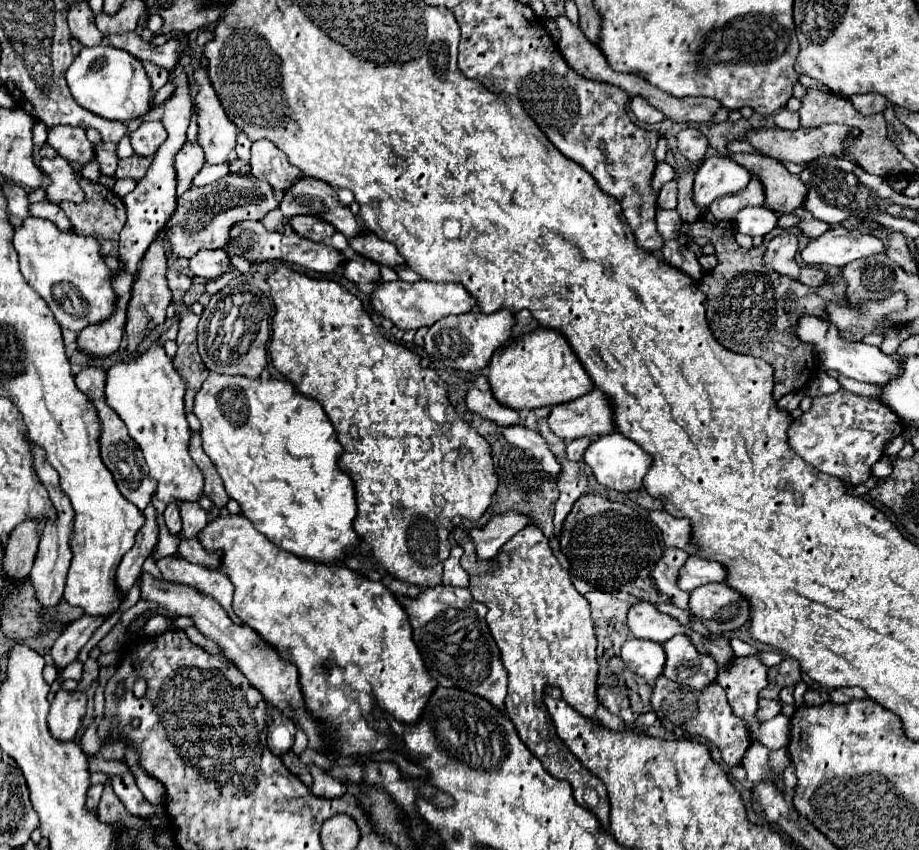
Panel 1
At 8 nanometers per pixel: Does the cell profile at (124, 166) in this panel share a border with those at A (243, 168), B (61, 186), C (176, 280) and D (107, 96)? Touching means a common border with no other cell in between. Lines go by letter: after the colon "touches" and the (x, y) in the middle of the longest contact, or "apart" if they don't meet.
A: apart
B: apart
C: apart
D: apart

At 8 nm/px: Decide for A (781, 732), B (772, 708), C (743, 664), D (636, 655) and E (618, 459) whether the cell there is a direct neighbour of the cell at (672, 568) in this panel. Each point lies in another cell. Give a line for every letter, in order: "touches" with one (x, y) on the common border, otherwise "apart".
A: apart
B: apart
C: apart
D: apart
E: apart

